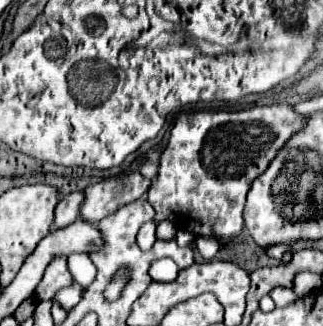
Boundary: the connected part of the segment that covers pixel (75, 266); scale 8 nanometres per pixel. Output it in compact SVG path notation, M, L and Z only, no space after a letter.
M71 254L67 256L69 272L73 274L73 282L77 282L81 288L87 288L95 280L95 266L89 260L87 254Z

